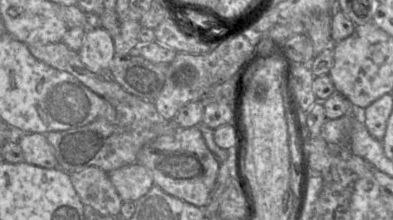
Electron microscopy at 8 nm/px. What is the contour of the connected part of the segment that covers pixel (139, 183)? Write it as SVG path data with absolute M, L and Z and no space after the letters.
M139 163L122 166L108 175L123 202L135 202L154 185L150 170Z

